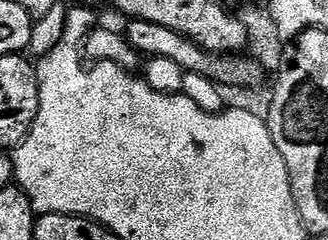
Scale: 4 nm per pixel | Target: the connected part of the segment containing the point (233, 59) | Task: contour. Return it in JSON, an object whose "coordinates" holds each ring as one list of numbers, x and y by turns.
{"coordinates":[[130,20,128,26,130,29,125,29,125,38,143,57,168,58,169,61,176,62,176,65,180,66,185,73,204,74,204,78,208,78,223,89,258,88,268,77,267,70,255,59,247,58,242,54,209,52,192,42,187,36,176,34,176,30,168,30,168,26,160,26,156,22,144,22,143,20]]}

